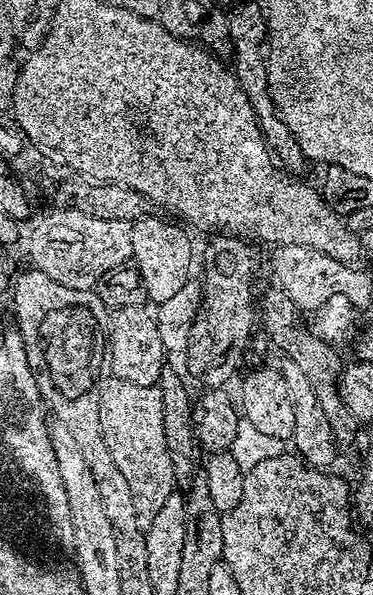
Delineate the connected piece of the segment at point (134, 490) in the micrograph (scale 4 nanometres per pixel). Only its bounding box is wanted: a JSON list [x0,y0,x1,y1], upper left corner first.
[99,379,176,518]

